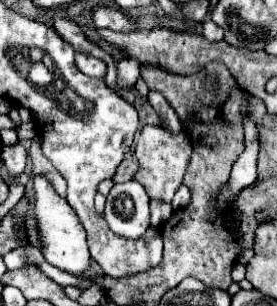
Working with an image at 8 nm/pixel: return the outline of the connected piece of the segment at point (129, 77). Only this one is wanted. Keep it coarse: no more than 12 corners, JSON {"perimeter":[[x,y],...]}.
{"perimeter":[[121,58],[117,66],[117,88],[135,86],[139,62]]}

